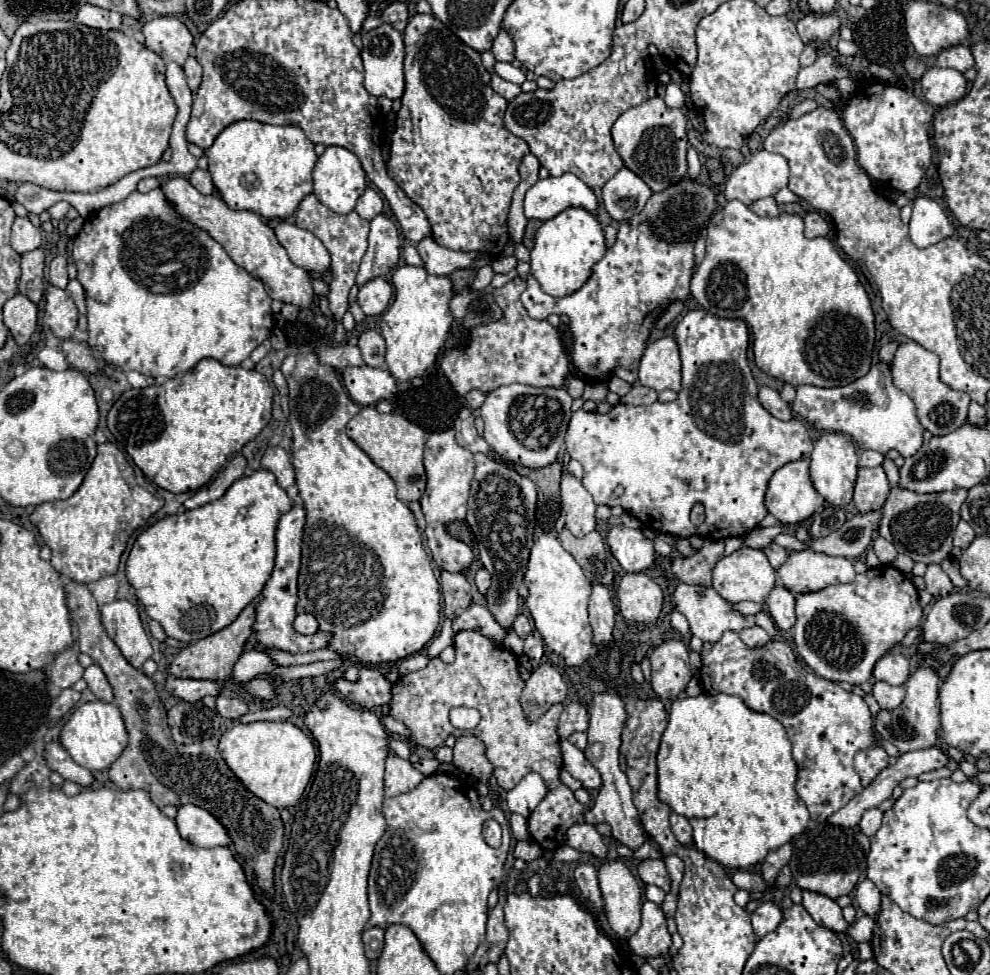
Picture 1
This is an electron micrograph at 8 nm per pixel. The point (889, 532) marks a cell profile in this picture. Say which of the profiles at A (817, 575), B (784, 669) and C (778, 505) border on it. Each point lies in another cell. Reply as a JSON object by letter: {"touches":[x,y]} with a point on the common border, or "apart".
{"A":"apart","B":"apart","C":"apart"}

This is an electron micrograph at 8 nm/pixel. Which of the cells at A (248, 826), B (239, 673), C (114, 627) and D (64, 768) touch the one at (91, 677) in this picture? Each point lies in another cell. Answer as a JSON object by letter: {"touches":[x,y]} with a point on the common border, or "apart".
{"A":{"touches":[106,679]},"B":"apart","C":"apart","D":"apart"}

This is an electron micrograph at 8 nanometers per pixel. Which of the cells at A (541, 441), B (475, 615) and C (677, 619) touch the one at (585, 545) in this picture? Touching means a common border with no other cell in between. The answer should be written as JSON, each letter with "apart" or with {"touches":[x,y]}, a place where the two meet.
{"A":"apart","B":"apart","C":"apart"}

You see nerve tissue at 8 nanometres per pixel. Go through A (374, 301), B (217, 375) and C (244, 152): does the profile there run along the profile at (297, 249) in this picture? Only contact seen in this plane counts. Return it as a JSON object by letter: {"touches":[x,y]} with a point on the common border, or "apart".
{"A":"apart","B":"apart","C":{"touches":[279,219]}}

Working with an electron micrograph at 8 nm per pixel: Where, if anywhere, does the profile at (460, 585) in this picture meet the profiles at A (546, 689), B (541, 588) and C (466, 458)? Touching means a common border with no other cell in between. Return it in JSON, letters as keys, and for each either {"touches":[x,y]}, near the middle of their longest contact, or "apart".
{"A":"apart","B":"apart","C":{"touches":[450,571]}}

